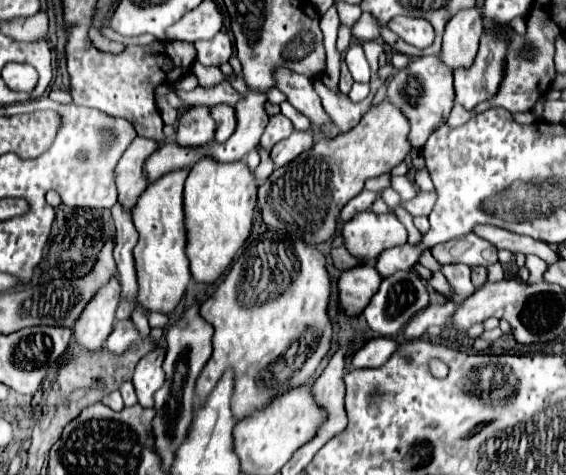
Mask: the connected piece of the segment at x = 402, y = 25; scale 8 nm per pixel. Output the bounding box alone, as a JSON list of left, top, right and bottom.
[389,17,433,47]

